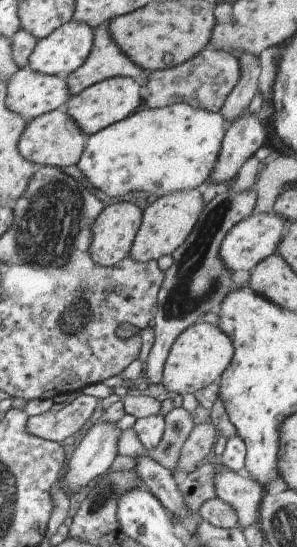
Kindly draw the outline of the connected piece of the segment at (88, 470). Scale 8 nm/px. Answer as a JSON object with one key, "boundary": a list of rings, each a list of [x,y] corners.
{"boundary":[[[97,421],[73,451],[61,485],[70,497],[112,466],[121,434],[116,423]]]}

